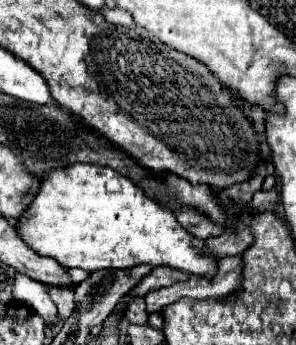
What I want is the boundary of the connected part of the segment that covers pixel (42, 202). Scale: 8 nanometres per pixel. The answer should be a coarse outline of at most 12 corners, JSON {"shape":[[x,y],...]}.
{"shape":[[99,164],[57,168],[19,232],[67,268],[219,260]]}

